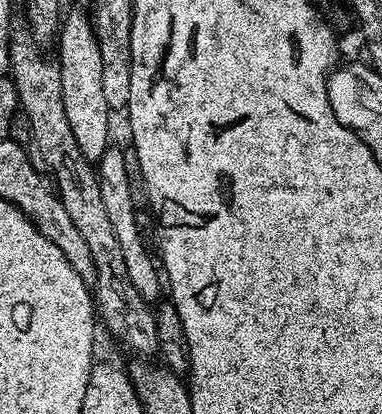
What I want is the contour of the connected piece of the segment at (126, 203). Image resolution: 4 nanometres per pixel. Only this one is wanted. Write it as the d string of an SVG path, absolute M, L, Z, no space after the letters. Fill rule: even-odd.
M115 146L108 147L106 154L97 161L97 175L101 186L101 198L105 201L109 222L113 225L113 234L117 234L117 242L121 242L121 254L125 257L125 266L129 273L129 282L133 282L137 294L148 302L160 299L159 291L164 291L165 284L161 279L160 269L157 267L156 257L147 249L143 241L143 232L139 229L140 213L135 211L130 194L131 179L126 174L129 160L123 157L123 152ZM156 268L156 269L155 269ZM160 280L160 281L159 281Z

